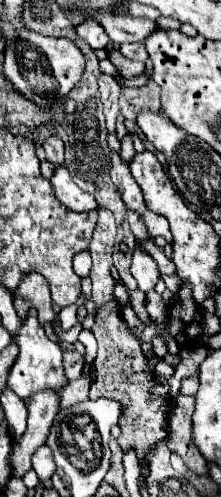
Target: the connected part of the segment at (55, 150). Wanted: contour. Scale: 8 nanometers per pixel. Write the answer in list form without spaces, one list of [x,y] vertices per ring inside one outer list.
[[[51,135],[43,141],[45,153],[47,153],[47,161],[51,161],[55,167],[63,165],[63,141],[57,135]]]

